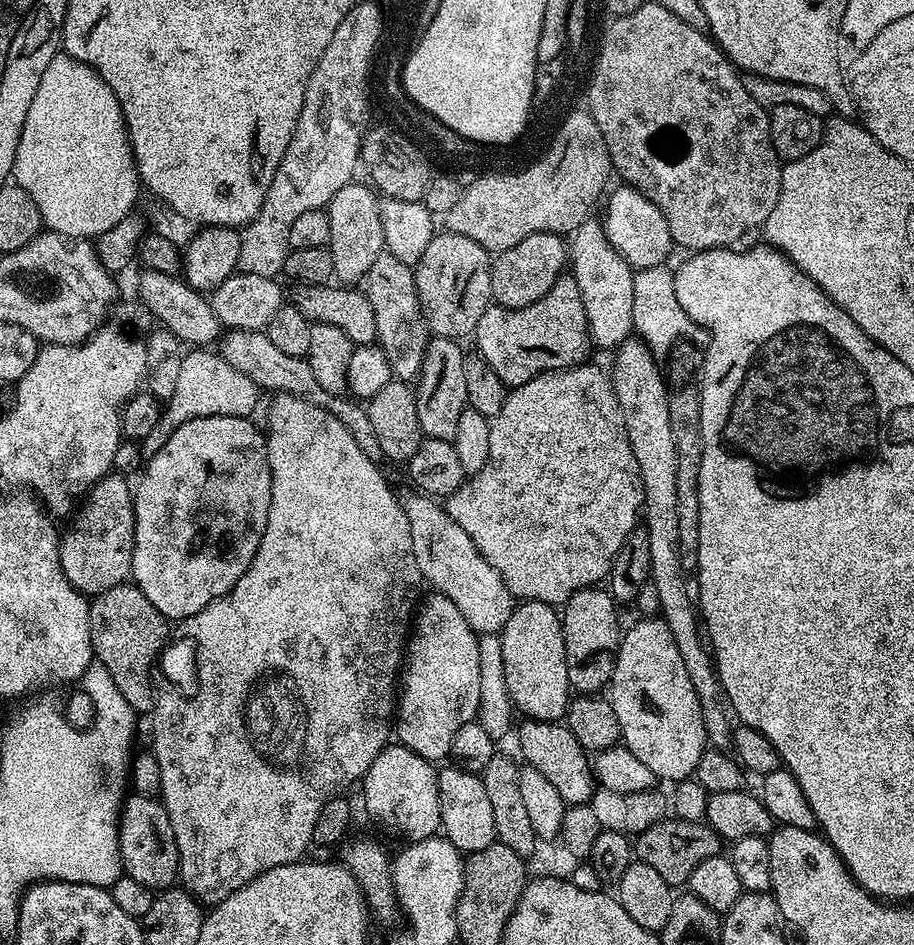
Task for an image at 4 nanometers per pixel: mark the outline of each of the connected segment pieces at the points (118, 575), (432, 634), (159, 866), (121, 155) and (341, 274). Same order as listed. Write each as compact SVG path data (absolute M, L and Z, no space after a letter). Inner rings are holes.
M123 475L103 476L88 495L83 497L76 521L63 533L60 541L60 565L70 582L85 596L91 598L125 583L132 574L134 550L134 488Z
M438 591L428 595L432 596L425 595L415 613L414 627L406 644L398 707L394 712L394 736L414 750L414 754L440 762L451 753L454 734L466 722L477 719L480 711L478 636L450 598Z
M129 795L120 809L120 867L123 875L153 890L167 890L180 875L180 855L170 814L155 796Z
M58 54L52 59L50 66L46 66L46 70L42 70L42 82L38 82L38 90L34 90L34 102L30 102L30 110L26 110L26 122L22 126L22 134L18 138L18 150L12 163L11 179L18 186L22 186L22 190L26 190L26 194L30 194L30 198L34 198L34 204L38 206L41 225L47 231L57 232L72 239L91 241L95 237L106 234L106 230L110 230L110 226L118 226L118 222L122 222L122 218L133 215L135 208L132 207L135 206L140 192L142 193L140 175L136 169L136 157L132 155L132 143L128 140L128 128L124 124L122 106L118 102L114 90L110 90L110 86L106 86L106 82L93 68L78 62L73 56Z
M353 182L342 186L342 190L334 194L326 209L330 218L330 238L327 248L334 258L335 279L344 286L359 285L364 279L366 270L374 266L378 254L385 251L381 201L377 193L367 183L364 184Z

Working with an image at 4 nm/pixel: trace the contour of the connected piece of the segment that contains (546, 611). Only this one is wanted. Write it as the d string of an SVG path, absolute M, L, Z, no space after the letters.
M526 600L513 607L506 626L499 632L506 686L517 713L534 720L560 722L570 701L566 674L566 642L562 616L553 605Z

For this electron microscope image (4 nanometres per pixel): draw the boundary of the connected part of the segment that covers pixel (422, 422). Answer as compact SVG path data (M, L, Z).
M433 335L424 352L424 370L415 385L416 405L418 406L418 426L429 440L450 440L458 427L462 410L468 407L466 398L466 352L455 339Z

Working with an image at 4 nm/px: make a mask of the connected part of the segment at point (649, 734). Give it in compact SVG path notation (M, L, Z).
M663 618L655 619L640 620L629 632L627 629L621 635L620 650L616 653L616 665L610 681L610 699L618 716L623 747L628 748L630 754L634 754L634 758L642 761L661 781L675 782L687 780L695 773L698 758L702 758L706 750L706 737L698 694L694 694L694 685L686 675L678 646L674 646L674 634L670 634L670 626L666 626Z

